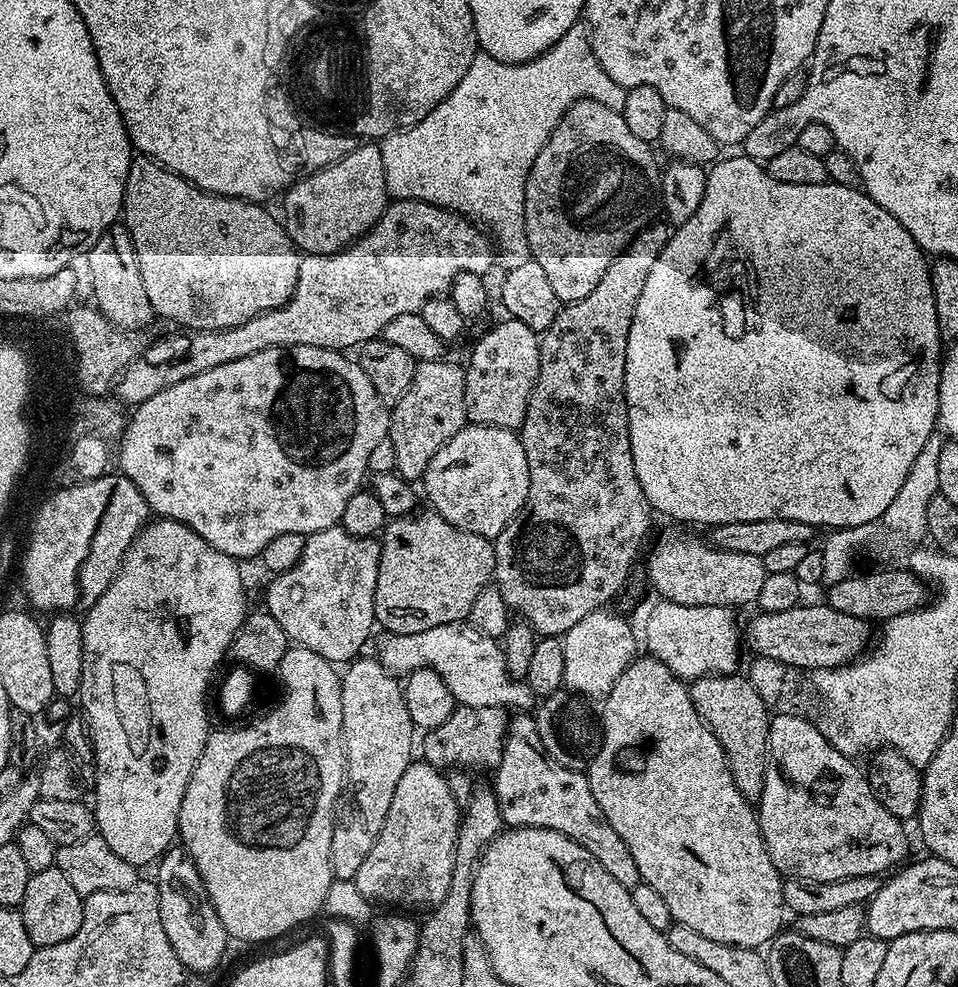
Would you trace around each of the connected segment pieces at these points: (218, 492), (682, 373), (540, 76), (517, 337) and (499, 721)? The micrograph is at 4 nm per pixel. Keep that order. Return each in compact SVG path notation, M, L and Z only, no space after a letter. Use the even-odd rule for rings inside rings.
M290 346L289 348L267 348L258 350L258 354L250 354L250 358L238 358L238 362L226 362L226 366L214 366L214 370L206 370L202 374L194 374L194 378L186 378L186 382L174 382L174 386L166 386L154 398L146 398L146 402L135 405L136 412L127 417L123 436L118 441L119 471L146 498L149 509L165 520L177 520L194 530L210 546L222 550L222 554L236 557L244 562L247 556L259 557L266 542L278 538L278 534L302 534L311 536L318 530L337 527L342 518L342 510L346 510L346 502L356 492L361 491L360 484L369 475L368 463L374 445L388 439L389 405L378 398L374 386L370 386L370 378L366 378L359 363L352 360L351 355L335 348L319 348L318 346Z
M737 154L727 160L721 158L711 165L706 172L706 190L702 194L702 202L686 222L675 225L674 231L666 242L666 250L658 254L658 262L650 269L646 278L642 295L638 297L638 306L634 306L634 322L630 322L630 338L626 342L626 370L624 371L624 397L628 403L628 425L630 426L630 450L634 454L634 474L638 474L638 482L642 482L642 494L646 494L648 504L653 513L669 516L669 521L685 520L688 524L729 524L730 522L758 522L761 518L786 518L794 522L806 522L813 529L831 530L833 528L853 528L866 522L874 522L894 502L898 490L902 490L902 482L906 482L906 474L910 474L910 466L914 466L914 458L922 454L922 446L933 436L938 428L940 415L940 365L942 363L942 341L938 330L938 310L934 310L934 290L932 289L932 269L929 257L910 238L910 230L894 218L894 214L886 214L874 198L870 198L860 188L838 186L834 183L818 186L790 186L790 182L778 182L768 173L761 161L752 160L743 154Z
M577 22L574 26L570 26L570 30L566 30L566 34L562 34L562 38L554 46L550 46L550 50L546 50L529 64L498 62L498 58L477 51L474 62L470 62L470 70L466 70L466 74L462 74L462 82L458 82L458 86L454 86L451 94L442 102L438 102L438 106L434 106L434 110L430 110L430 114L426 114L426 118L422 118L422 122L404 128L401 132L392 132L379 141L382 170L386 170L386 190L389 197L392 200L430 202L439 208L449 208L452 212L459 212L461 216L466 216L473 222L483 222L485 225L492 224L490 232L494 237L495 247L498 249L499 263L501 265L504 263L505 269L522 266L522 262L530 259L528 243L526 242L526 218L524 217L526 178L534 166L534 158L538 158L538 154L542 154L542 146L546 146L550 134L558 126L558 122L564 117L566 110L570 110L570 106L574 106L574 102L579 100L602 102L602 106L610 106L617 110L626 102L626 89L618 86L618 82L614 82L614 78L610 78L610 74L606 74L606 70L602 70L598 58L594 58L592 40L588 37L588 29L583 23Z
M511 318L496 324L472 348L472 357L466 363L466 414L468 424L485 424L495 428L519 429L526 418L528 403L540 369L540 336L530 326Z
M459 705L442 726L434 726L423 733L424 745L421 748L419 745L419 755L424 762L439 770L495 769L504 749L509 719L507 707Z

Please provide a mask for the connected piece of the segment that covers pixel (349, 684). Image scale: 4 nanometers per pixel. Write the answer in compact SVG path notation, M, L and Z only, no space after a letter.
M357 658L351 661L343 669L340 682L346 783L336 805L336 819L332 821L332 837L330 838L332 875L337 880L354 880L355 875L358 874L362 862L365 861L374 844L378 842L398 782L401 781L408 764L414 760L414 744L412 748L414 725L410 713L406 710L406 698L401 681L388 672L378 659L364 659Z

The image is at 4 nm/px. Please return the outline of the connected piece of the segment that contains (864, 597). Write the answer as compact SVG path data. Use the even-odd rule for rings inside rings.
M888 566L885 572L864 572L861 576L857 574L848 575L845 580L831 585L827 589L826 603L834 610L842 610L842 614L854 614L854 618L862 618L869 622L887 622L893 620L898 614L913 612L915 608L925 607L930 600L930 588L925 581L916 576L904 566Z

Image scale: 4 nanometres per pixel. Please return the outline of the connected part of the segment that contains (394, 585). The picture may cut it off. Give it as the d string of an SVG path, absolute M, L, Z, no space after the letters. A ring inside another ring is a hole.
M431 510L417 511L415 514L406 516L397 516L389 519L384 525L384 531L379 537L380 542L380 561L378 562L378 586L374 586L374 614L376 615L376 624L384 627L385 633L396 633L398 635L418 634L419 631L429 630L430 627L446 626L447 623L458 623L467 621L470 614L470 606L474 606L474 598L482 594L482 590L489 587L496 570L496 550L493 541L487 536L470 534L458 526L450 526L446 518Z

